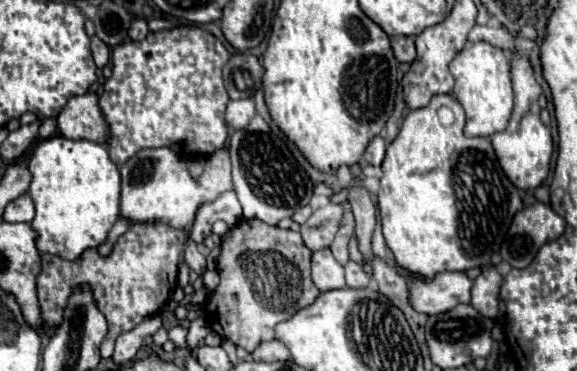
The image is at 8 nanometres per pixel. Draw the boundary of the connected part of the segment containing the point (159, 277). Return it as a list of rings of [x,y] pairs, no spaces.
[[[134,224],[116,242],[110,256],[100,256],[94,248],[82,252],[74,262],[62,260],[60,256],[42,254],[42,272],[36,278],[38,300],[44,318],[44,330],[54,334],[62,322],[68,296],[74,292],[76,284],[88,282],[92,286],[96,304],[108,320],[108,336],[102,342],[102,354],[114,350],[114,340],[118,334],[132,330],[144,318],[152,316],[162,308],[172,290],[176,288],[178,258],[184,252],[186,234],[168,224]]]

